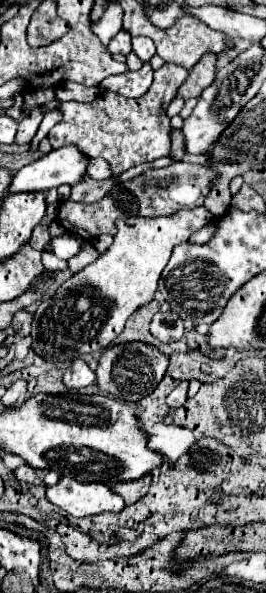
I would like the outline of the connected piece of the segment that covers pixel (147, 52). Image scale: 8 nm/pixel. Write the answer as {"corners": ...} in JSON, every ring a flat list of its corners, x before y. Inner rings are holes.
{"corners":[[133,37,133,53,143,61,147,63,153,55,155,55,155,43,149,39,149,37]]}

